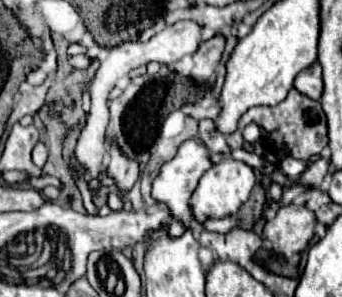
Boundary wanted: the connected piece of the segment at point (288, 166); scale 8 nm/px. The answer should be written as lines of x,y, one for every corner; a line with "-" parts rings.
316,154
314,158
310,158
308,162
304,162
304,160
294,160
292,156
288,156
288,158
276,162
276,170
282,172
286,178
298,178
314,160
320,160
320,158
322,158
322,154

